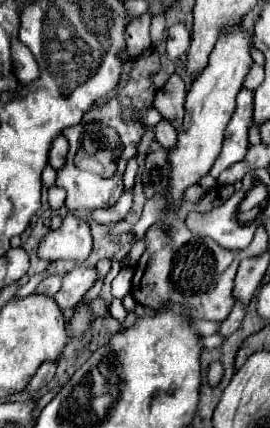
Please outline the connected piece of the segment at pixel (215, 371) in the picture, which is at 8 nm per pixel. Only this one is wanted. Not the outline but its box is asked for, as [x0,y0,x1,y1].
[208,362,224,388]

